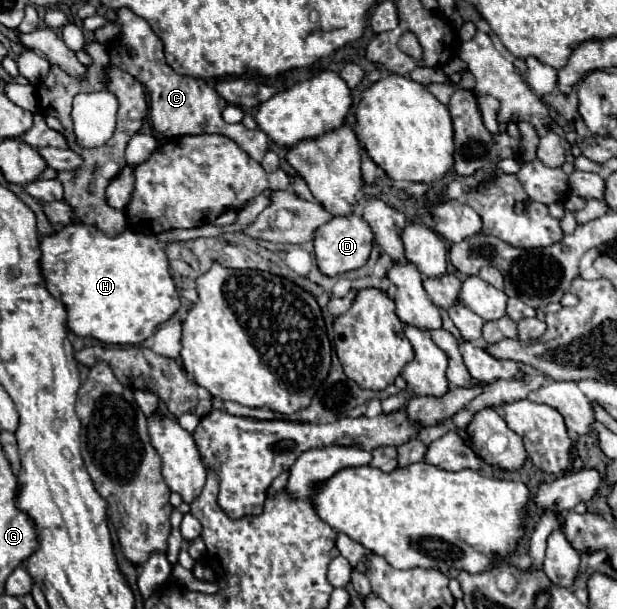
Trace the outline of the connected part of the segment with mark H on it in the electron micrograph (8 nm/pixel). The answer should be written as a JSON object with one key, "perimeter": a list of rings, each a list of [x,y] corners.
{"perimeter":[[[73,222],[59,232],[39,238],[41,276],[53,298],[67,308],[67,326],[75,336],[95,338],[103,344],[137,346],[149,338],[161,322],[167,322],[179,308],[179,294],[169,274],[167,254],[155,234],[125,230],[115,238],[105,236],[97,226]]]}

